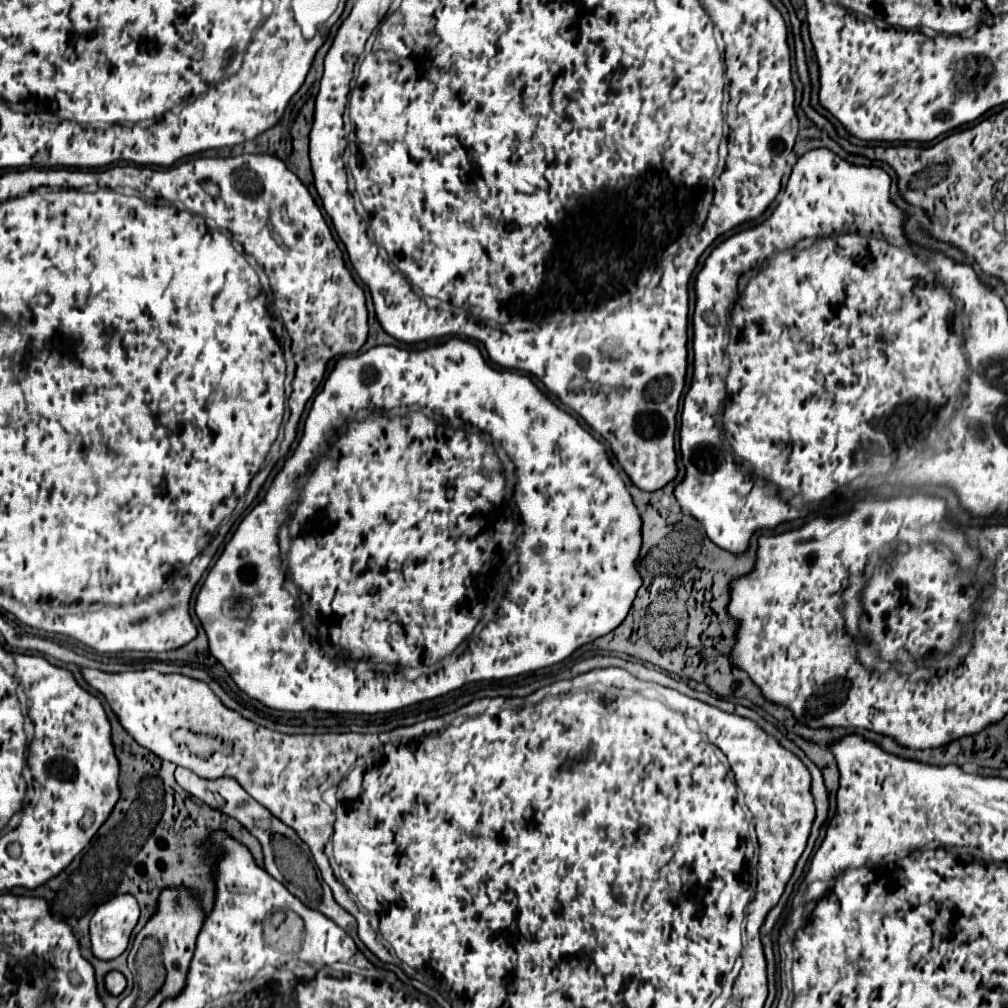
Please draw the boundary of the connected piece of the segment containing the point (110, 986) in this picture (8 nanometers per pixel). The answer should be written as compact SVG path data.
M111 971L107 973L105 977L105 989L111 993L111 995L121 995L123 989L127 985L127 979L119 973L119 971Z

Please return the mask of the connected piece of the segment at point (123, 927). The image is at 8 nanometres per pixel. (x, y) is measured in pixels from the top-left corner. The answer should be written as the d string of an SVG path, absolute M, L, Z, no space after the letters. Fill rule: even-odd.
M117 895L103 903L91 919L91 951L101 961L117 959L127 947L139 919L133 895Z

